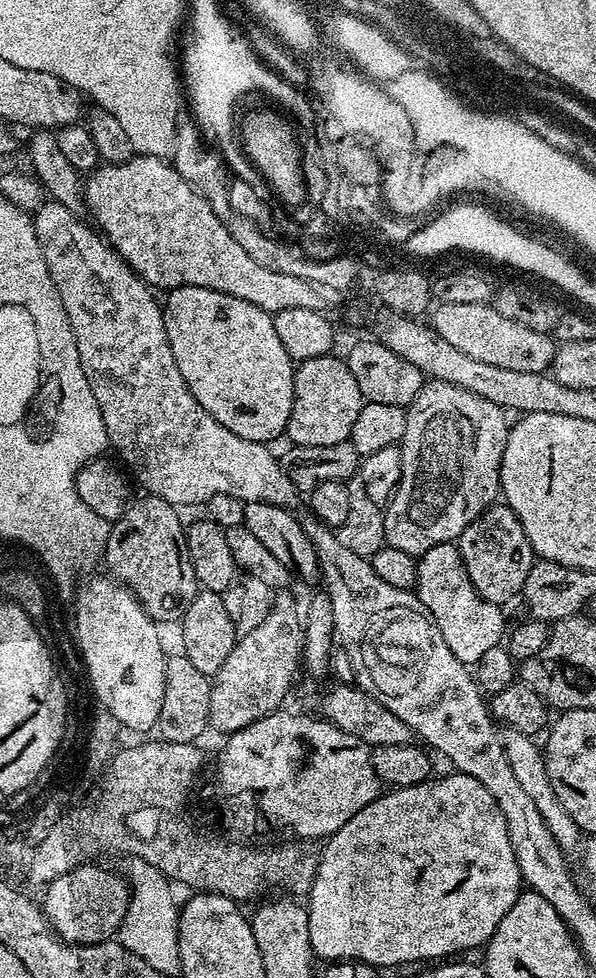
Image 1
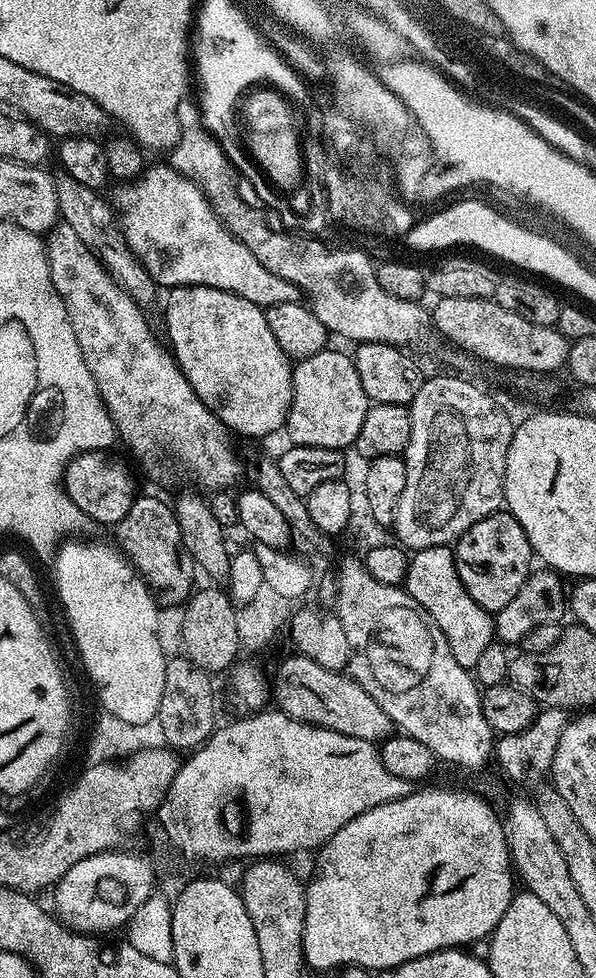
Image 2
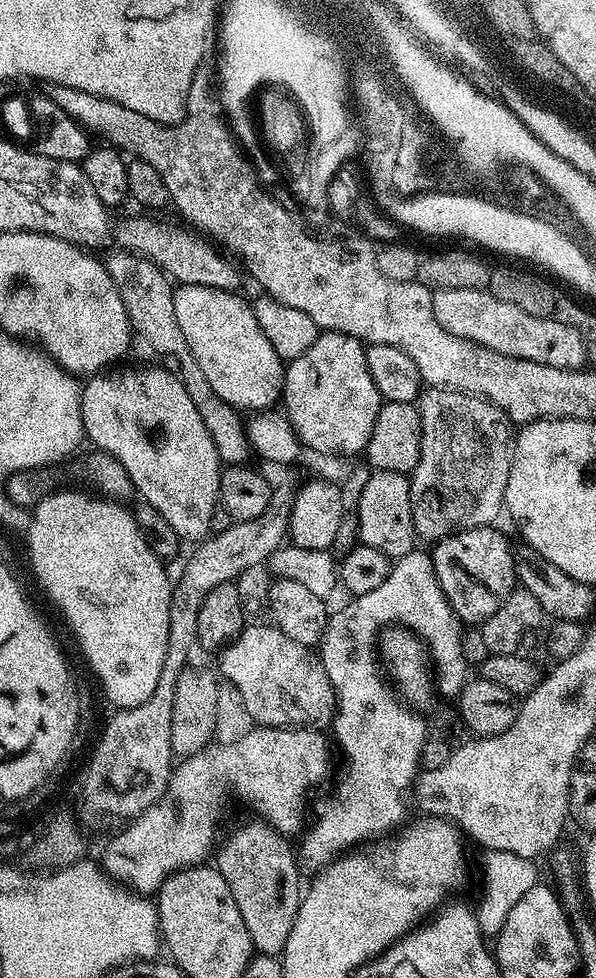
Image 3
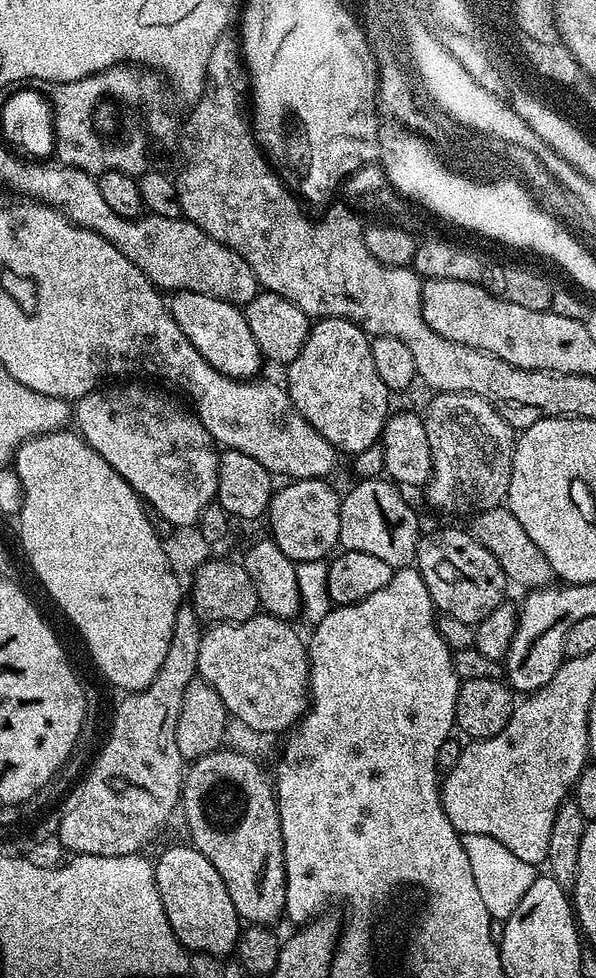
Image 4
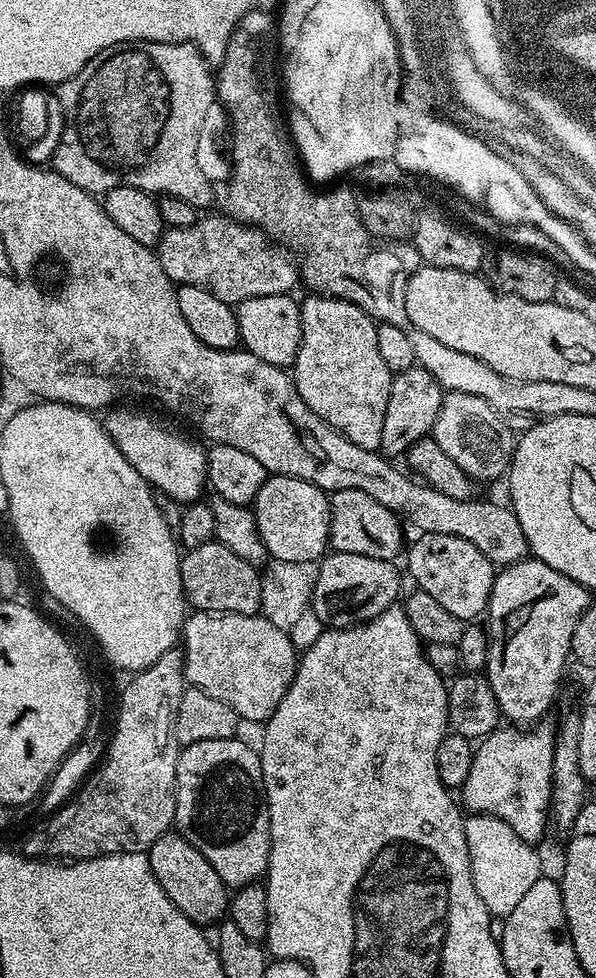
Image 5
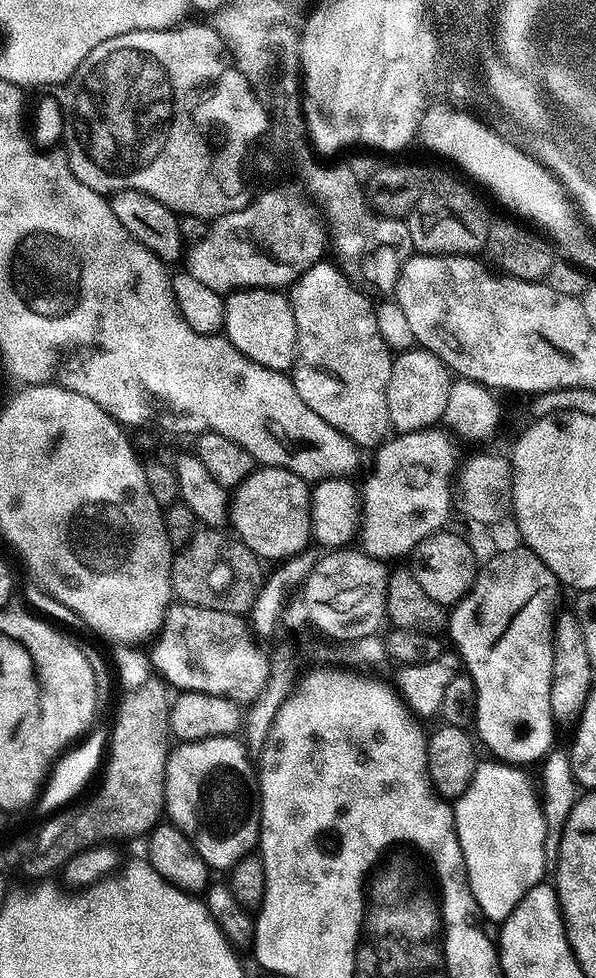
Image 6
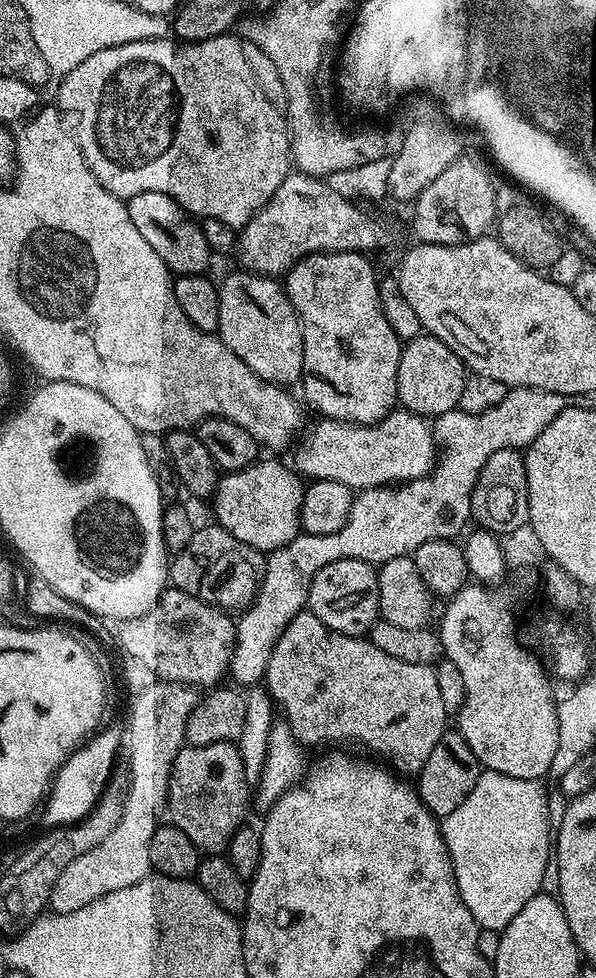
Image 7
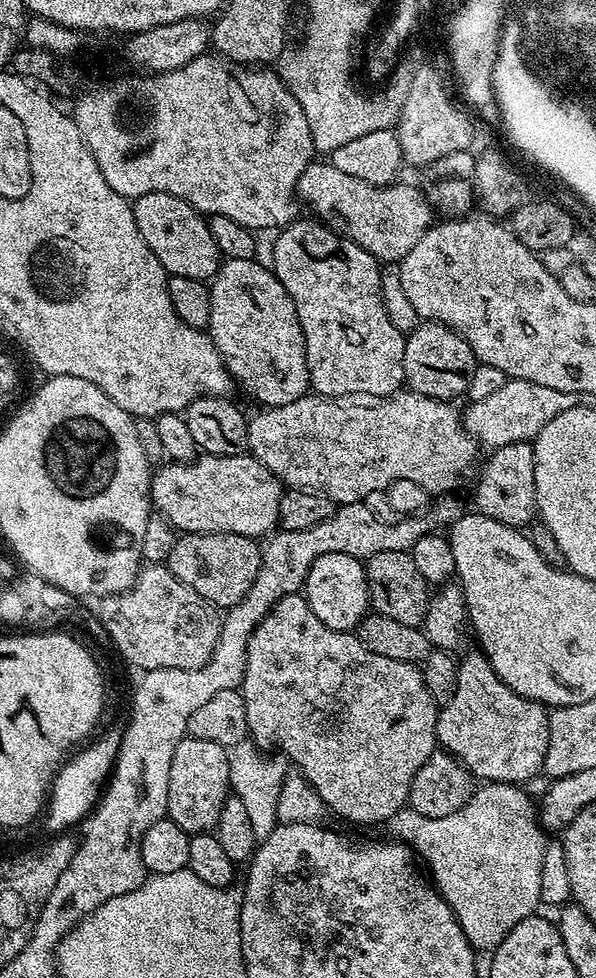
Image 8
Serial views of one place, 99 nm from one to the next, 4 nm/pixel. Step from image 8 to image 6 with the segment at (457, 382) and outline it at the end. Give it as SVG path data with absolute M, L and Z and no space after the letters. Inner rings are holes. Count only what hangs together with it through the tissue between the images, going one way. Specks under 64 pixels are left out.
M417 346L393 357L387 386L388 421L399 435L435 427L444 417L454 376L439 356Z

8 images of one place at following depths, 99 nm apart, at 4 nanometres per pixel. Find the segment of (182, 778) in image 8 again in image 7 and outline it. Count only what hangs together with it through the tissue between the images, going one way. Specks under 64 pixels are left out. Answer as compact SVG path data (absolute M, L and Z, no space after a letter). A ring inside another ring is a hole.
M218 742L210 746L185 746L174 758L174 766L168 783L166 816L171 827L182 830L190 842L204 854L220 854L225 851L234 834L245 823L244 815L250 804L250 782L244 773L240 749L235 743Z

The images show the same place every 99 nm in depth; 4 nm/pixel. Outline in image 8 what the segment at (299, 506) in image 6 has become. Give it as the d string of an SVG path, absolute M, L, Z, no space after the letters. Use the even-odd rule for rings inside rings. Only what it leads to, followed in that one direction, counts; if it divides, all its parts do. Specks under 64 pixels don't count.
M200 454L188 463L165 462L156 468L152 477L150 504L159 515L165 516L172 523L177 533L180 534L187 534L189 532L217 532L218 534L242 534L243 536L251 536L253 538L264 538L277 531L280 523L278 506L282 502L284 491L285 489L282 487L280 479L270 470L266 470L266 466L262 466L262 462L258 462L256 457L251 454L245 454L243 456L206 456Z

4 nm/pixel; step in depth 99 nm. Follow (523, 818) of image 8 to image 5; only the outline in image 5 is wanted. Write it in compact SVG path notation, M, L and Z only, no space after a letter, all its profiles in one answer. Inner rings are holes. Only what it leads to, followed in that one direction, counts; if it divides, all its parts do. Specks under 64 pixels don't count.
M469 815L464 821L466 842L472 867L474 890L478 890L478 898L486 902L493 917L504 918L518 906L520 899L542 878L540 872L540 856L531 843L523 841L498 817L487 815Z

